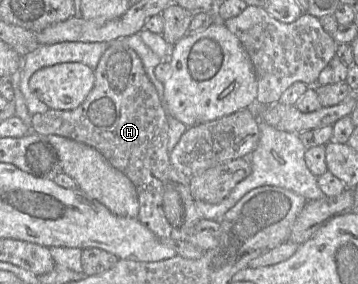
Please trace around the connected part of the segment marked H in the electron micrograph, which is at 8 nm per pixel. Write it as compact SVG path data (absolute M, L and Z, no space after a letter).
M115 40L112 42L107 42L109 45L102 54L96 69L95 73L95 83L94 87L85 99L85 101L73 110L53 110L49 109L45 113L37 113L32 115L32 127L31 130L34 133L38 133L41 135L58 135L71 140L74 140L79 143L83 143L90 147L96 149L99 153L101 153L104 158L112 165L114 168L122 172L126 175L131 182L134 184L139 201L139 221L144 224L147 228L149 228L152 232L155 233L157 237L168 237L176 240L188 241L190 236L190 231L194 228L194 226L203 218L198 214L195 207L195 199L193 198L190 192L190 179L182 174L179 174L174 167L170 163L170 153L168 152L168 142L169 142L169 124L167 121L165 110L163 109L158 93L148 78L141 59L137 55L137 53L132 50L130 47L126 46L121 40Z

